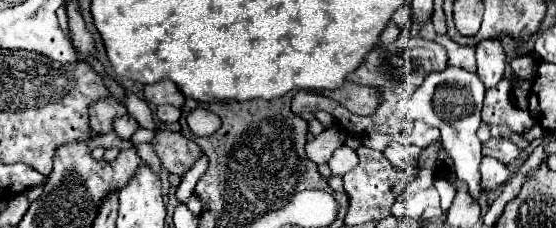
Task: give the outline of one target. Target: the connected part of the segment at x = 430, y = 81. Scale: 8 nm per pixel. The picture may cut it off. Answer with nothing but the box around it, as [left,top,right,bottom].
[409,66,485,200]

